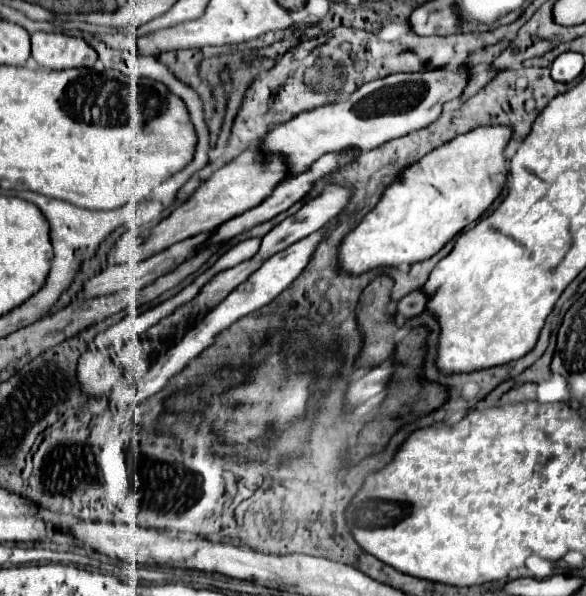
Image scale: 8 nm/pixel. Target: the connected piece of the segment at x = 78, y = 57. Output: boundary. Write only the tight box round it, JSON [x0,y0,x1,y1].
[31,32,97,70]

